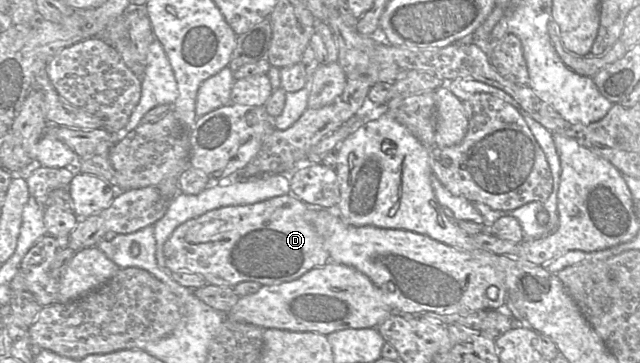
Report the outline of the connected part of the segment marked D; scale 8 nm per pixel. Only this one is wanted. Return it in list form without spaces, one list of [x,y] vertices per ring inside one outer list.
[[[289,193],[254,204],[230,205],[208,211],[174,230],[163,248],[165,267],[171,272],[196,273],[208,284],[232,288],[245,281],[275,285],[295,280],[315,267],[324,266],[330,260],[323,238],[304,219],[308,207]]]

